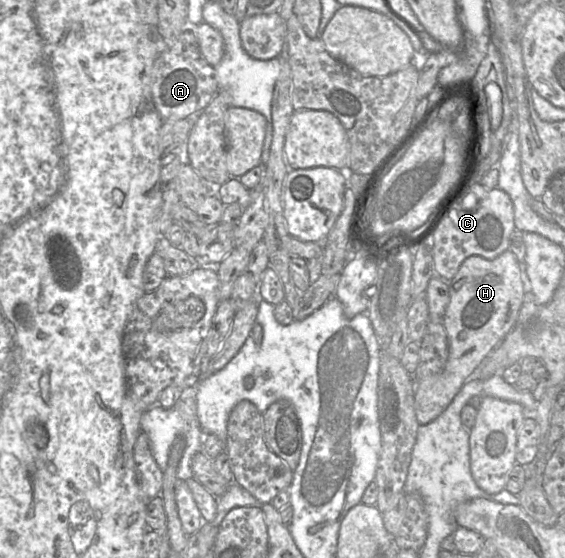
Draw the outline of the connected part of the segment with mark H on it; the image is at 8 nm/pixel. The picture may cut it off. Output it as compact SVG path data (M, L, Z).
M507 249L492 260L487 260L481 256L468 257L451 280L449 294L450 302L443 320L449 345L448 360L439 373L424 379L416 379L415 413L420 425L429 424L447 409L475 369L516 326L525 293L519 264L514 254Z

